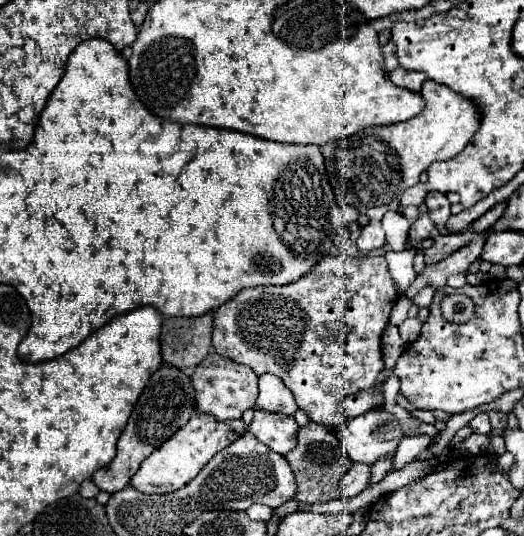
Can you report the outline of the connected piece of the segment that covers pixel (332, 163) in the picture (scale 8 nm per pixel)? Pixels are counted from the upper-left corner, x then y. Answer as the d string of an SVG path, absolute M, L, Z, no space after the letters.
M426 81L422 85L420 95L426 101L426 107L420 115L416 115L404 123L396 123L396 125L368 127L352 137L322 145L326 175L328 175L330 187L336 195L336 201L346 207L354 205L354 209L358 209L358 213L364 213L370 217L370 223L380 223L386 211L398 209L402 193L420 181L420 173L426 171L434 161L446 161L446 159L452 159L454 155L458 155L466 147L466 143L472 139L474 131L478 131L478 127L480 127L480 113L474 107L474 103L464 99L462 95L450 91L446 85Z

